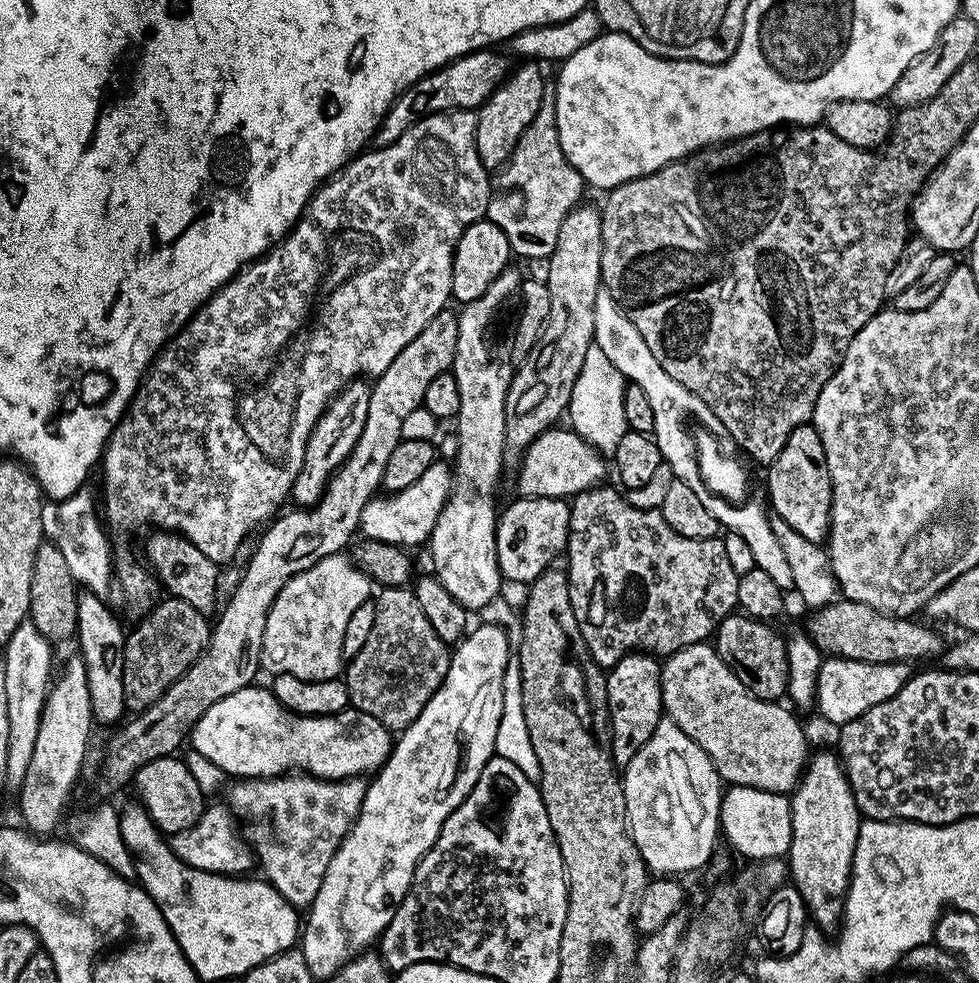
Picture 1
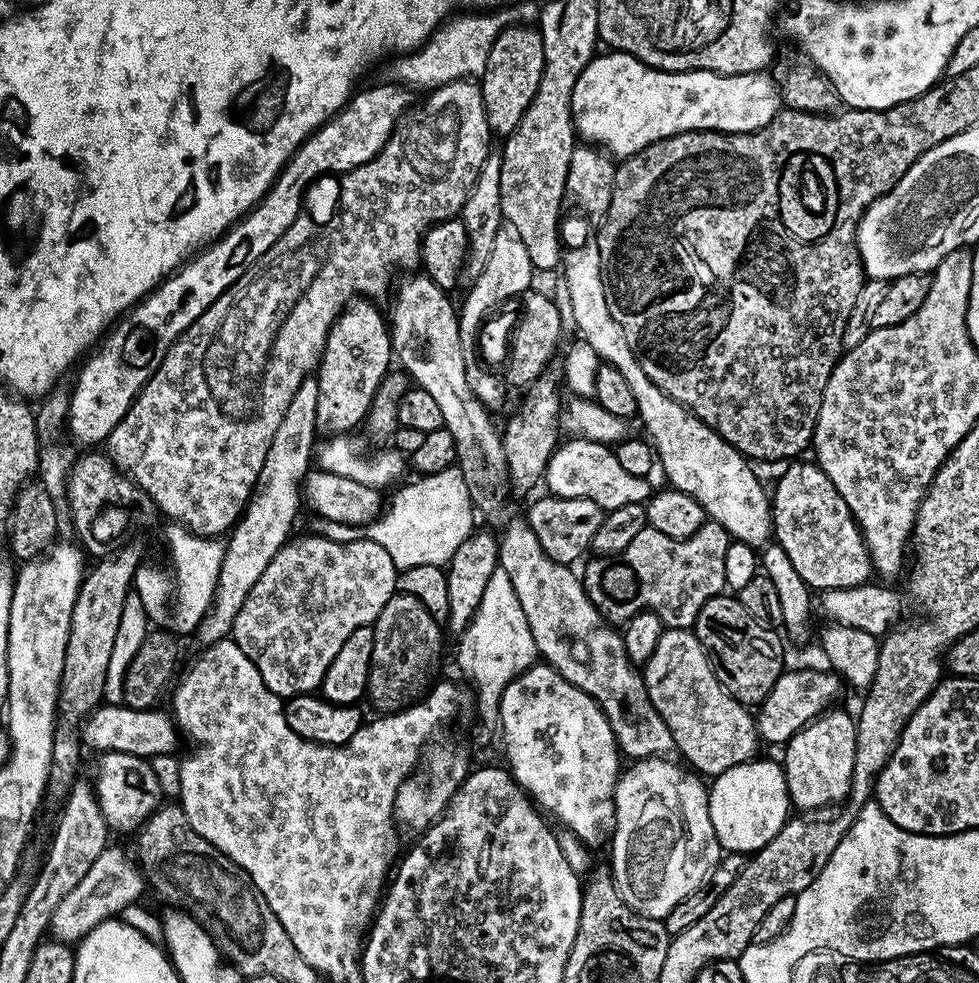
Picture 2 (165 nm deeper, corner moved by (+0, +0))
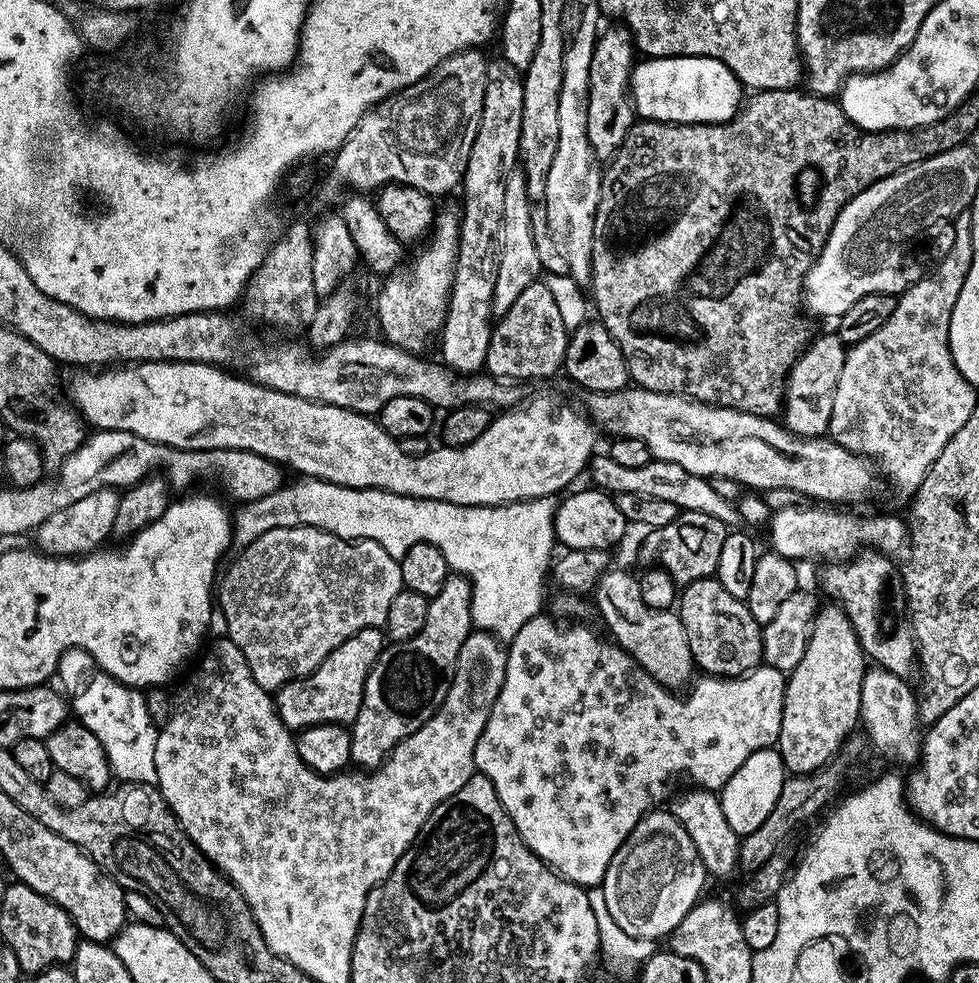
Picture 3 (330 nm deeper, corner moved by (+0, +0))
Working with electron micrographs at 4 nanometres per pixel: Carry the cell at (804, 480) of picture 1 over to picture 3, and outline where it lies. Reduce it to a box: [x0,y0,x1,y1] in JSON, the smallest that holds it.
[820,551,916,679]

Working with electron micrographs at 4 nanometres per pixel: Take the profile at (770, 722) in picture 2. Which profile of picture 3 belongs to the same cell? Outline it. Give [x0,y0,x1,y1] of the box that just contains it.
[474,614,786,886]

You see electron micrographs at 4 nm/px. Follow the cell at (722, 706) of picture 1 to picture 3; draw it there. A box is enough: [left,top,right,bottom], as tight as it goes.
[594,570,694,690]

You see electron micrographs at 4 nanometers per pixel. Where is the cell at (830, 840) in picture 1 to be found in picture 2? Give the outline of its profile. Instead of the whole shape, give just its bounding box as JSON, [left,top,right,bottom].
[782,710,856,808]

